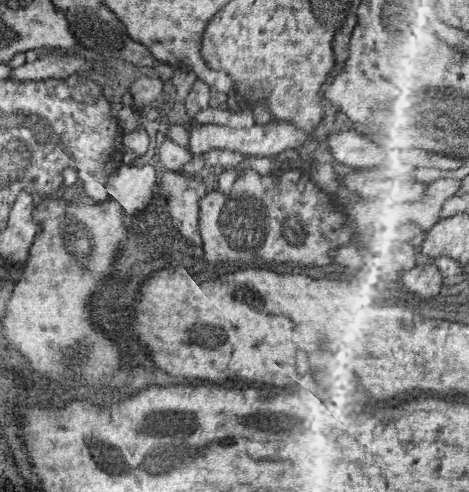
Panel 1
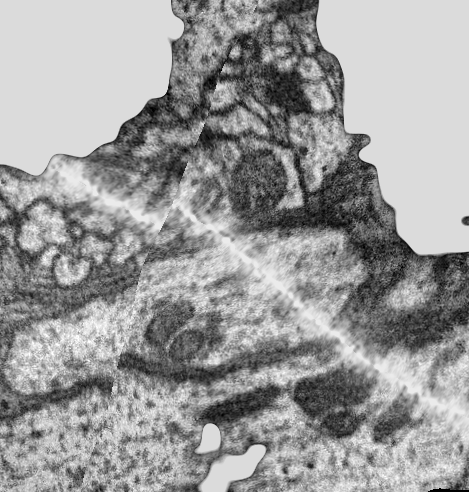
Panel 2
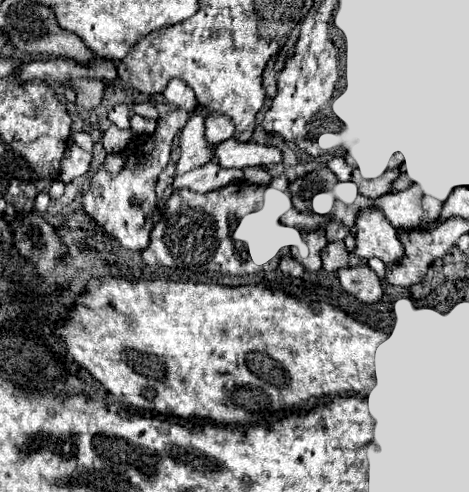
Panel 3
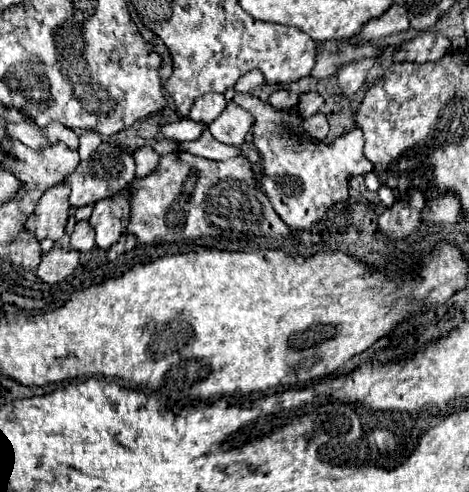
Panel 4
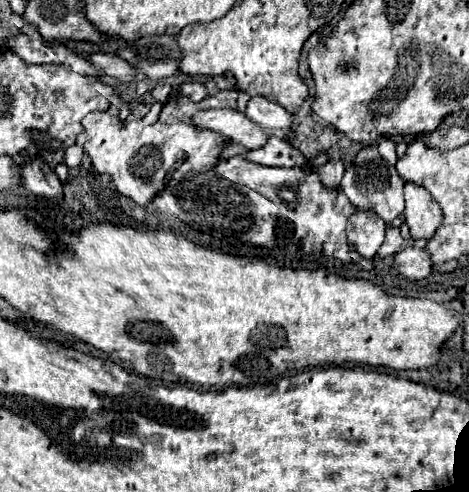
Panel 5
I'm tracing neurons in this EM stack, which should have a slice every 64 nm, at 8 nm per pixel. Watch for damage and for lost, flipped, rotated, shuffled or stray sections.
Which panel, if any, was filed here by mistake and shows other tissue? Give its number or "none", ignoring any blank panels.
none

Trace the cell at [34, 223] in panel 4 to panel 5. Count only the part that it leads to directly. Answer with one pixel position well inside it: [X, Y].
[422, 217]

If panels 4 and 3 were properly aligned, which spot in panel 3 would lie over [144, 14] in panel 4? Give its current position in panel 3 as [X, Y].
[284, 29]

